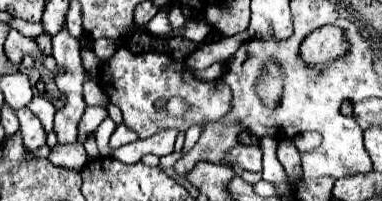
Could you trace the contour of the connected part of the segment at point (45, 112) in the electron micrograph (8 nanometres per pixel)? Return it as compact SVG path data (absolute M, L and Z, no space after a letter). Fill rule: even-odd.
M33 97L31 101L29 101L29 105L27 105L39 119L41 119L41 123L43 123L43 127L45 127L45 131L47 133L51 133L53 131L53 115L55 115L55 105L53 103L49 103L47 99L43 99L43 97Z

